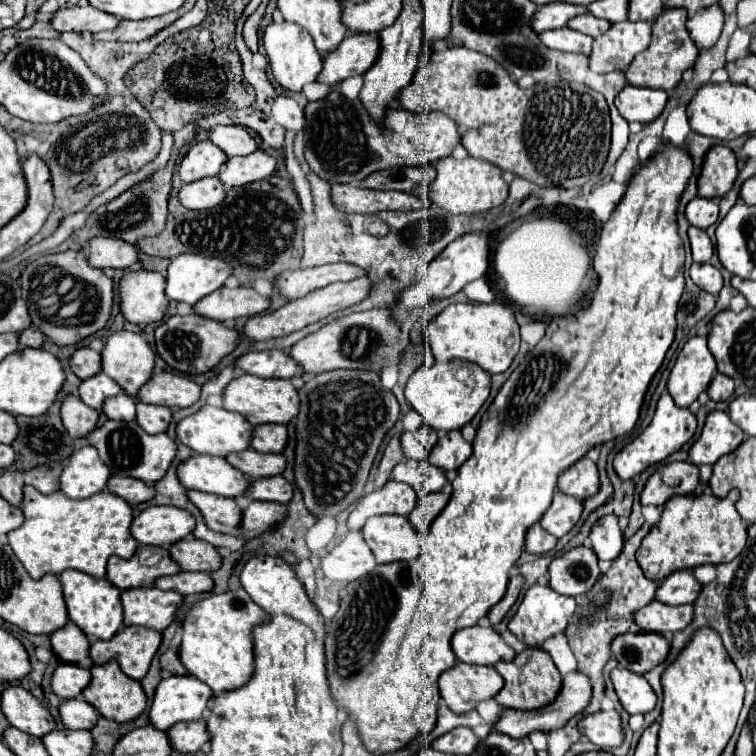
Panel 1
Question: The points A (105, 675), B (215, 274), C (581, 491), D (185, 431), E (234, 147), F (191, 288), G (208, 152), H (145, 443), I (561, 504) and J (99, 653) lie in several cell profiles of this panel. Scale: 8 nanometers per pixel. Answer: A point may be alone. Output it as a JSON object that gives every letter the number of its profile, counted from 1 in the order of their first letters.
{"A":1,"B":2,"C":3,"D":4,"E":5,"F":2,"G":6,"H":7,"I":8,"J":9}

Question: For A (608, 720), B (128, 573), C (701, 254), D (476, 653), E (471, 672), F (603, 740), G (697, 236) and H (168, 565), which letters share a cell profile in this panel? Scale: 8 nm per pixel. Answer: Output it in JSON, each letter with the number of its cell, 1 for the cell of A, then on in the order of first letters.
{"A":1,"B":2,"C":3,"D":4,"E":5,"F":1,"G":3,"H":2}

